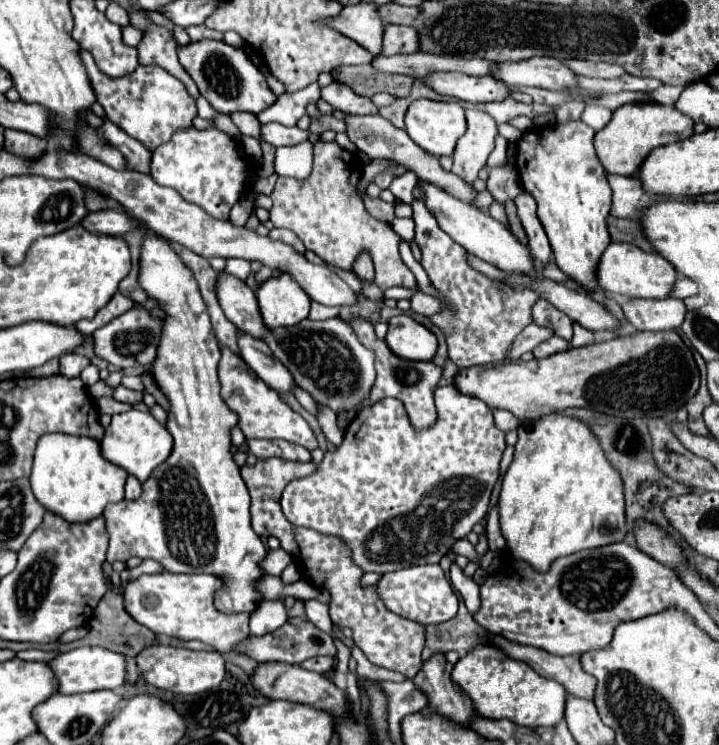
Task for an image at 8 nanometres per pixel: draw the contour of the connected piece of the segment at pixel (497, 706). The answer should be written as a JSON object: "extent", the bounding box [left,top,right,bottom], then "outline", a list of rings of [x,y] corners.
{"extent":[451,645,567,729],"outline":[[[477,645],[455,663],[451,677],[471,697],[475,711],[489,719],[511,719],[529,729],[553,727],[563,719],[567,701],[565,687],[553,685],[551,679],[537,675],[527,663],[507,657],[495,645]]]}

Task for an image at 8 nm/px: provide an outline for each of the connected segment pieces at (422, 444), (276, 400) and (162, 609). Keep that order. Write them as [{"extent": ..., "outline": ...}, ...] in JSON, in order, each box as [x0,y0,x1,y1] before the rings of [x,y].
[{"extent":[281,385,505,573],"outline":[[[451,385],[451,391],[457,391],[459,397],[451,399],[451,397],[435,397],[435,405],[439,411],[439,421],[437,425],[433,425],[433,429],[427,431],[415,431],[409,425],[409,417],[405,407],[401,401],[397,399],[381,399],[377,403],[373,403],[369,409],[363,409],[355,415],[355,419],[349,423],[349,427],[345,429],[345,437],[343,443],[335,449],[335,451],[327,451],[321,465],[317,467],[315,473],[301,477],[301,479],[293,479],[281,497],[281,507],[285,517],[297,525],[297,527],[309,527],[315,529],[323,535],[335,535],[339,537],[349,549],[351,549],[351,559],[357,567],[361,567],[363,571],[375,571],[375,573],[389,573],[393,569],[403,569],[403,567],[411,567],[411,565],[425,565],[425,563],[439,563],[439,559],[449,551],[449,547],[453,545],[453,541],[465,537],[475,523],[479,523],[483,519],[483,515],[489,509],[489,499],[491,499],[491,491],[499,479],[499,461],[501,455],[505,451],[505,433],[501,429],[495,427],[493,423],[493,411],[483,403],[483,401],[463,395],[454,385]]]},{"extent":[219,345,317,451],"outline":[[[221,345],[221,361],[219,361],[219,383],[221,383],[221,397],[227,407],[237,413],[239,427],[247,439],[285,439],[295,445],[303,445],[305,449],[313,451],[317,447],[317,439],[307,425],[307,421],[295,413],[273,389],[269,389],[247,365],[245,361],[233,353],[229,347]]]},{"extent":[125,573,251,653],"outline":[[[157,573],[141,575],[129,581],[125,587],[125,609],[149,627],[153,633],[173,635],[179,639],[197,639],[221,653],[231,653],[237,641],[249,635],[251,613],[221,613],[217,611],[213,597],[223,587],[223,581],[213,575],[181,575],[181,573]]]}]

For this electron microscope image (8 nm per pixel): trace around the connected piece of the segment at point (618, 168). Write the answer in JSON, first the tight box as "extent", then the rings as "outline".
{"extent":[595,103,693,175],"outline":[[[627,103],[613,111],[611,121],[595,133],[595,151],[607,173],[635,175],[651,149],[687,139],[693,133],[693,121],[677,113],[671,105],[661,103]]]}

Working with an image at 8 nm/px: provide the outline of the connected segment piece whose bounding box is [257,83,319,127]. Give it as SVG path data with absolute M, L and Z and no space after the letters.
M311 83L305 89L299 89L297 93L285 93L281 95L269 109L261 111L257 119L261 123L281 123L287 127L293 127L297 119L301 119L307 111L307 105L319 99L319 85Z

